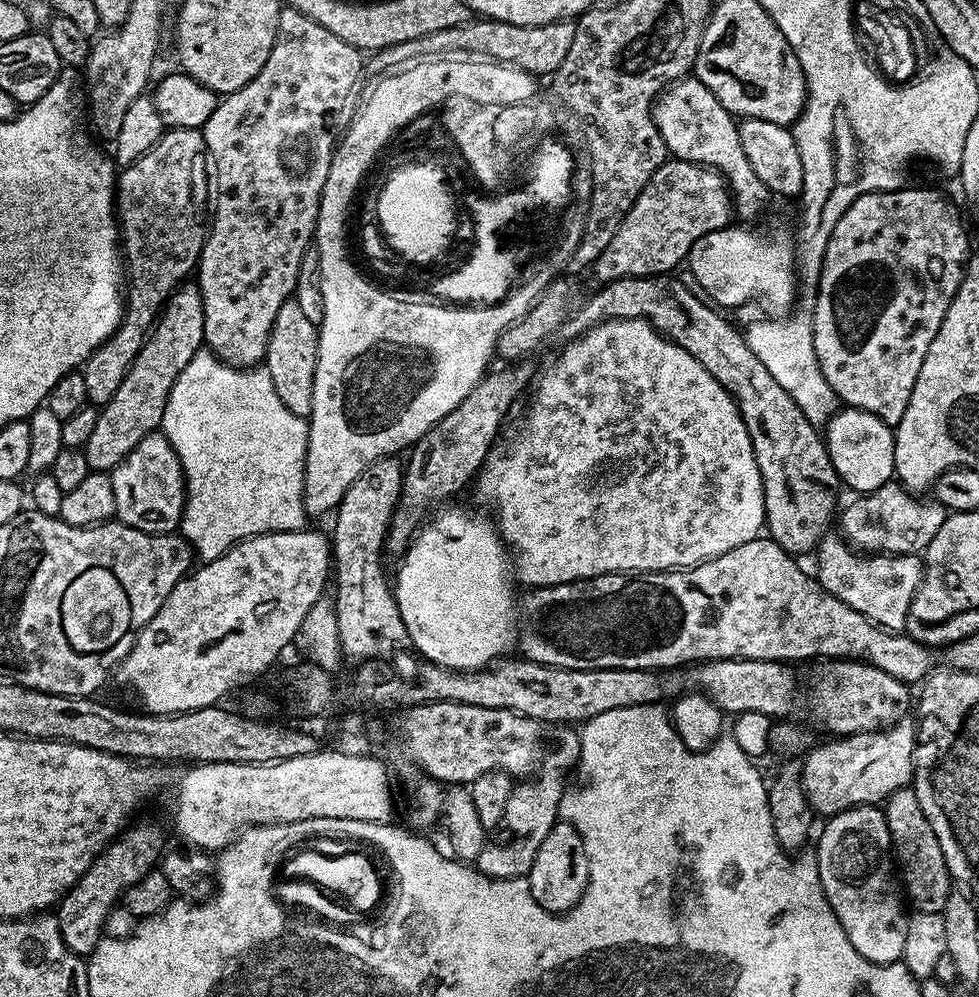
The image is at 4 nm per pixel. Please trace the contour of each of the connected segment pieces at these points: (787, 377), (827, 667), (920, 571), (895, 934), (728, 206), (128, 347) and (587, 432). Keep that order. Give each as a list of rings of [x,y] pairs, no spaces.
[[[807,311],[795,312],[777,319],[780,321],[770,325],[769,328],[754,329],[753,337],[751,336],[752,349],[754,354],[758,354],[762,366],[766,366],[766,370],[774,374],[774,382],[778,382],[778,386],[782,386],[782,390],[786,390],[786,394],[790,394],[790,398],[798,402],[798,406],[810,423],[824,426],[834,412],[832,387],[826,382],[818,366],[818,358],[814,354],[811,315]]]
[[[836,658],[824,662],[820,669],[808,680],[808,689],[804,692],[804,708],[808,716],[816,724],[821,724],[833,737],[858,735],[861,732],[876,732],[891,728],[896,721],[903,719],[908,712],[909,685],[898,678],[886,674],[886,670],[878,670],[878,666],[865,664],[859,658]]]
[[[825,535],[818,545],[820,557],[816,560],[814,575],[834,598],[846,602],[872,624],[889,632],[904,632],[906,614],[914,594],[924,579],[924,566],[919,555],[890,556],[887,554],[861,554],[849,546],[839,535]]]
[[[857,806],[849,808],[846,812],[837,812],[825,823],[828,825],[821,830],[820,845],[814,849],[814,855],[824,897],[835,910],[842,930],[846,930],[846,938],[850,938],[850,946],[854,946],[854,950],[858,950],[858,954],[862,954],[862,958],[866,958],[871,964],[895,964],[903,957],[906,946],[907,924],[910,916],[908,912],[904,913],[905,897],[898,887],[893,869],[891,872],[888,868],[876,868],[873,872],[864,873],[864,848],[876,848],[880,844],[878,837],[864,836],[864,820],[879,821],[881,816],[881,809],[876,806]]]
[[[669,158],[664,161],[664,165],[656,171],[650,178],[650,182],[646,182],[646,186],[638,194],[638,198],[634,202],[634,206],[630,206],[630,210],[624,215],[624,221],[618,226],[618,230],[614,234],[614,238],[610,238],[610,246],[606,246],[606,250],[602,250],[602,254],[596,259],[594,265],[594,273],[600,279],[600,282],[607,282],[609,280],[621,280],[622,278],[630,278],[631,276],[663,276],[671,273],[672,268],[676,268],[681,263],[685,263],[689,250],[694,246],[694,242],[698,242],[698,238],[702,238],[706,234],[718,231],[719,228],[729,227],[731,217],[734,212],[734,205],[731,195],[728,190],[727,183],[723,176],[714,168],[707,167],[702,164],[693,164],[690,160],[678,160]]]
[[[168,128],[163,138],[142,158],[127,165],[119,173],[116,182],[116,199],[114,211],[118,221],[118,231],[122,241],[122,260],[126,265],[126,299],[124,301],[124,317],[114,330],[114,334],[82,365],[86,378],[86,394],[88,404],[103,406],[114,398],[118,386],[122,386],[122,378],[130,370],[138,350],[142,350],[144,340],[164,304],[172,293],[189,279],[188,276],[197,271],[200,251],[204,245],[206,235],[206,212],[204,203],[210,200],[210,160],[206,155],[206,142],[203,131],[199,128]]]
[[[607,319],[601,324],[595,324],[593,328],[589,328],[587,332],[575,337],[560,352],[560,357],[545,370],[539,373],[538,379],[535,381],[534,389],[536,393],[532,396],[532,401],[528,404],[528,413],[524,416],[524,425],[520,428],[520,433],[512,440],[512,445],[503,452],[500,446],[493,447],[488,454],[488,459],[484,462],[484,467],[480,469],[474,480],[474,489],[496,511],[495,523],[498,525],[498,531],[501,540],[504,541],[507,551],[510,553],[511,563],[514,565],[514,572],[520,575],[520,580],[524,586],[532,588],[546,588],[554,584],[570,584],[573,580],[587,578],[589,576],[601,576],[607,572],[627,572],[635,574],[637,572],[667,572],[669,570],[679,570],[682,568],[692,568],[695,564],[704,564],[708,560],[712,560],[716,556],[726,554],[726,550],[734,550],[734,546],[742,546],[742,542],[750,542],[757,539],[761,535],[762,529],[766,524],[764,515],[764,483],[760,477],[758,470],[758,462],[756,461],[756,451],[752,449],[750,442],[750,434],[746,430],[744,420],[740,417],[740,408],[736,405],[736,400],[732,397],[731,392],[727,388],[723,388],[720,383],[711,376],[706,370],[706,366],[702,366],[702,362],[698,362],[694,358],[694,354],[690,354],[686,350],[682,350],[682,346],[678,346],[673,340],[669,340],[660,335],[655,328],[646,320],[614,320]]]

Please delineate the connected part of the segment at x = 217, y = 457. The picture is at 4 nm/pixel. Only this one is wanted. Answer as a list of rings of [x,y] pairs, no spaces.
[[[201,350],[186,362],[186,370],[178,374],[174,386],[170,390],[170,398],[166,402],[164,437],[170,442],[174,454],[180,459],[180,469],[184,472],[184,511],[180,514],[179,535],[188,541],[193,553],[201,561],[207,562],[218,558],[228,548],[233,548],[240,540],[245,540],[267,532],[298,532],[305,527],[306,513],[304,510],[304,459],[308,449],[308,420],[298,414],[290,414],[286,410],[282,398],[274,390],[274,382],[270,382],[270,374],[263,366],[236,368],[233,364],[223,364],[213,352]]]

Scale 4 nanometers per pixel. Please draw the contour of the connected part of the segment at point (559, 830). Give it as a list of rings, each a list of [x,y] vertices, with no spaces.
[[[558,822],[550,834],[542,838],[542,846],[538,846],[538,854],[534,854],[534,866],[530,866],[526,879],[534,902],[548,912],[569,912],[581,900],[588,885],[588,859],[582,838],[572,824]]]

